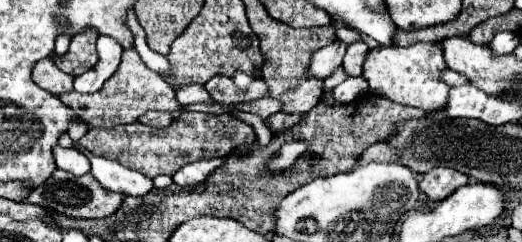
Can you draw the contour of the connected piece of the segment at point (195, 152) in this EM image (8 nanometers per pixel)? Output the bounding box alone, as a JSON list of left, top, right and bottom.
[77,111,257,179]

